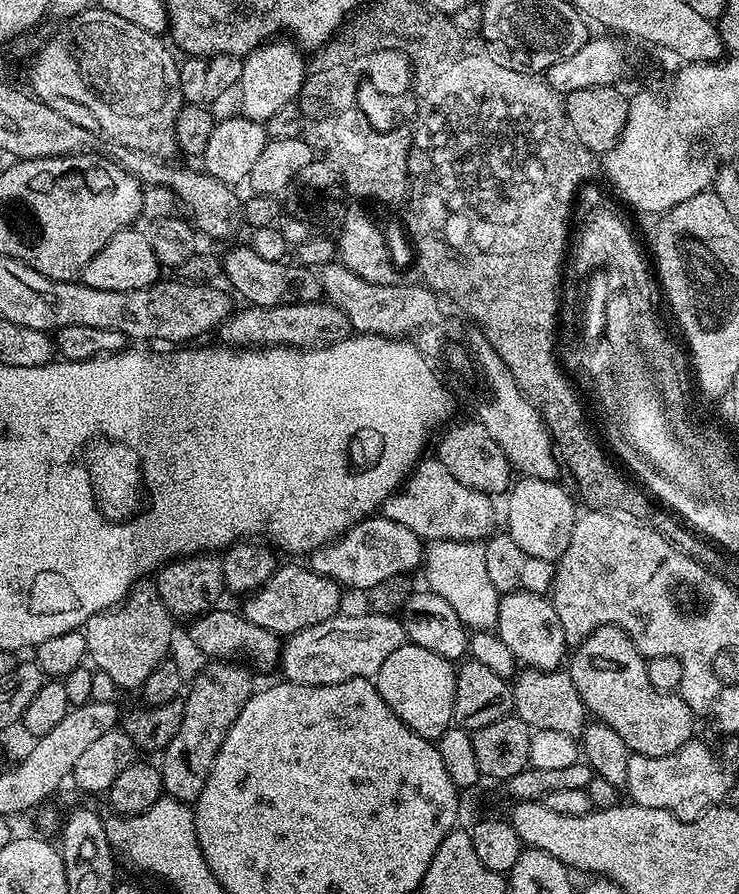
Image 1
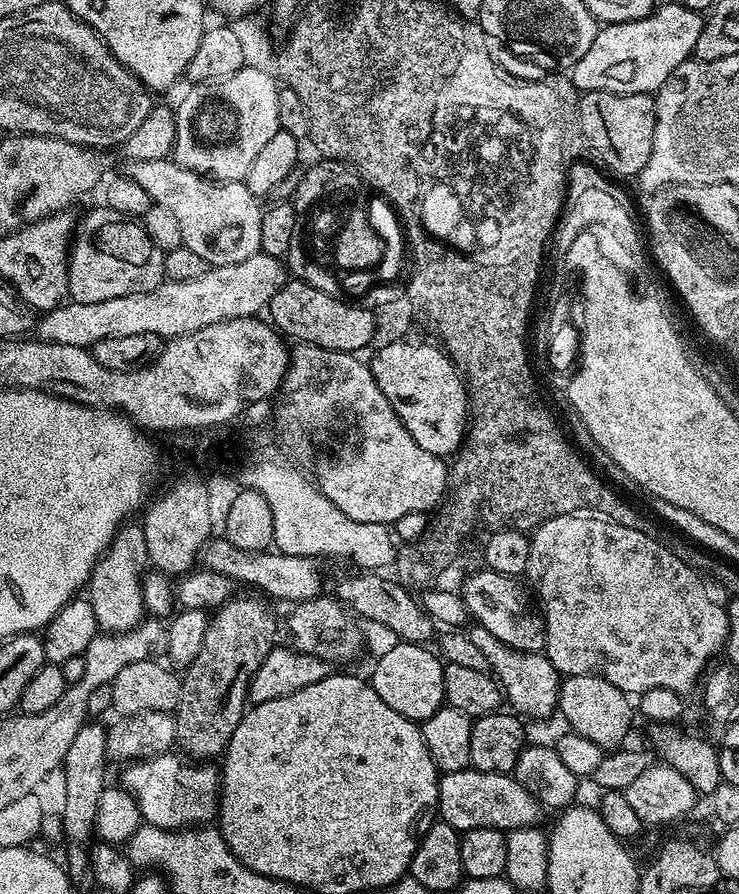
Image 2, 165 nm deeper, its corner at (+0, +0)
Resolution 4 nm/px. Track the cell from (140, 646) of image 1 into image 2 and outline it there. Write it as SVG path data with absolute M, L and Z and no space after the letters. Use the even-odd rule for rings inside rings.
M125 522L114 534L110 546L92 567L86 585L86 598L94 606L97 629L104 632L125 632L145 619L142 578L149 567L146 534L139 523Z

